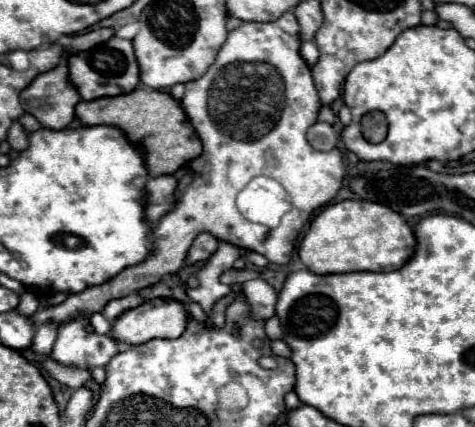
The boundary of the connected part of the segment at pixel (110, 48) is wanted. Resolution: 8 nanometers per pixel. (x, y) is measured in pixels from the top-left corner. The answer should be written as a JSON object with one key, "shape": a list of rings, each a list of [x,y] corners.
{"shape":[[[113,36],[105,44],[99,44],[85,52],[75,52],[67,58],[69,80],[77,88],[81,100],[95,100],[103,96],[117,96],[131,92],[139,82],[139,66],[133,54],[131,40]]]}

